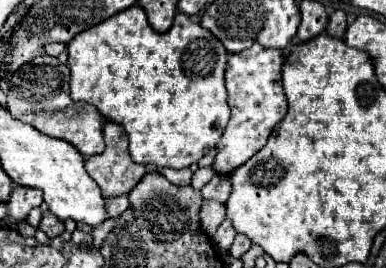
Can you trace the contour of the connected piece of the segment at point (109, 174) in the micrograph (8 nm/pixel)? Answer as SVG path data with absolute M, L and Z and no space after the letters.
M107 120L103 134L107 144L105 152L85 158L85 166L105 198L111 198L129 192L145 176L145 166L133 162L129 156L129 140L123 126Z

